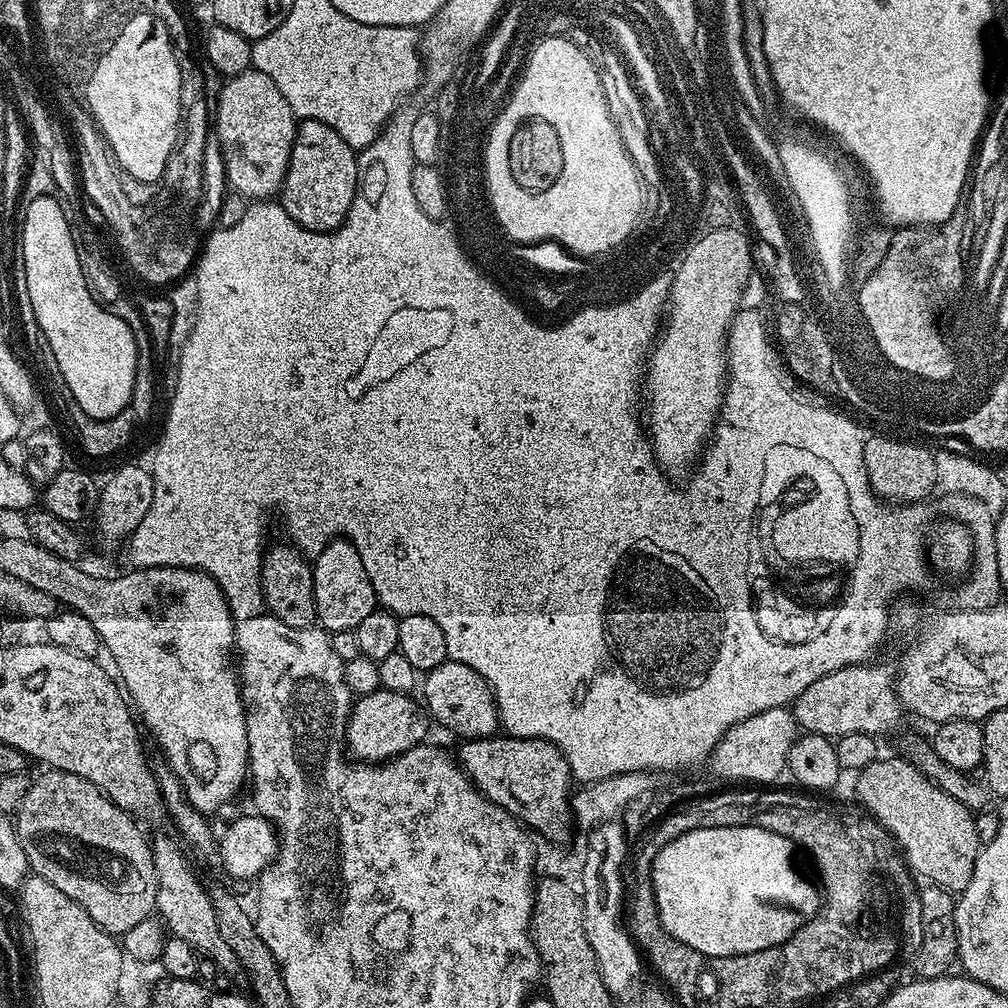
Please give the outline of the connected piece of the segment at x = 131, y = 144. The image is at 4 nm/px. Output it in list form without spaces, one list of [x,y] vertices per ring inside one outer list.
[[[150,14],[133,20],[125,28],[119,43],[110,47],[103,64],[97,69],[95,80],[86,91],[90,102],[88,112],[92,119],[104,124],[104,136],[113,147],[119,167],[129,172],[141,182],[156,184],[163,178],[165,166],[175,148],[177,136],[181,132],[179,104],[179,62],[178,53],[173,48],[166,26]]]

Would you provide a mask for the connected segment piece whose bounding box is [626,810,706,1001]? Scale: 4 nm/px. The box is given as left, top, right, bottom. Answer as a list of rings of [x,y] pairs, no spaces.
[[[672,810],[658,823],[654,824],[657,829],[656,836],[653,839],[643,839],[640,848],[640,857],[636,860],[636,881],[631,881],[630,897],[626,904],[626,927],[633,940],[636,941],[636,947],[642,953],[643,959],[664,979],[664,984],[673,992],[671,995],[677,1001],[682,998],[694,998],[698,995],[696,988],[700,984],[700,975],[705,975],[706,958],[698,950],[694,950],[694,946],[686,946],[682,942],[678,942],[678,938],[674,938],[674,934],[670,934],[666,930],[666,926],[662,926],[662,918],[658,914],[658,906],[656,905],[656,895],[652,889],[652,864],[656,861],[656,856],[670,842],[674,842],[674,838],[678,838],[678,828],[685,825],[685,819],[679,810]]]

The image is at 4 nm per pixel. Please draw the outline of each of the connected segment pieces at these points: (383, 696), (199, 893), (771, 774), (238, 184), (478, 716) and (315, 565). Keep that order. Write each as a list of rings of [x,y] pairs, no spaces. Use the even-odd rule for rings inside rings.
[[[377,687],[357,699],[348,715],[346,748],[357,761],[383,762],[394,756],[401,756],[406,750],[416,748],[429,739],[429,717],[419,703],[412,701],[409,694],[398,694]],[[356,755],[356,756],[355,756]]]
[[[160,836],[151,841],[154,870],[156,871],[156,906],[155,911],[162,921],[163,927],[171,935],[182,938],[182,942],[190,942],[190,946],[201,957],[212,959],[224,976],[240,976],[242,969],[234,950],[226,946],[222,938],[222,930],[218,926],[218,918],[214,914],[209,891],[200,885],[186,857],[180,853],[181,845]]]
[[[787,707],[762,710],[728,729],[728,733],[710,753],[712,768],[724,780],[768,784],[780,775],[785,775],[790,746],[796,741],[797,735],[798,725]]]
[[[249,70],[229,76],[223,83],[220,97],[214,100],[214,131],[224,156],[227,187],[252,202],[275,197],[284,185],[298,117],[266,74]]]
[[[443,660],[434,670],[426,673],[422,680],[424,692],[423,707],[433,721],[436,720],[448,732],[460,736],[461,741],[477,740],[497,735],[500,728],[500,715],[492,687],[478,674],[457,660]]]
[[[337,538],[324,547],[311,561],[312,581],[314,582],[314,602],[316,603],[316,619],[319,627],[331,634],[338,630],[355,630],[358,622],[377,611],[376,591],[370,582],[370,574],[366,574],[366,566],[362,566],[362,558],[358,558],[358,550],[350,541]]]

